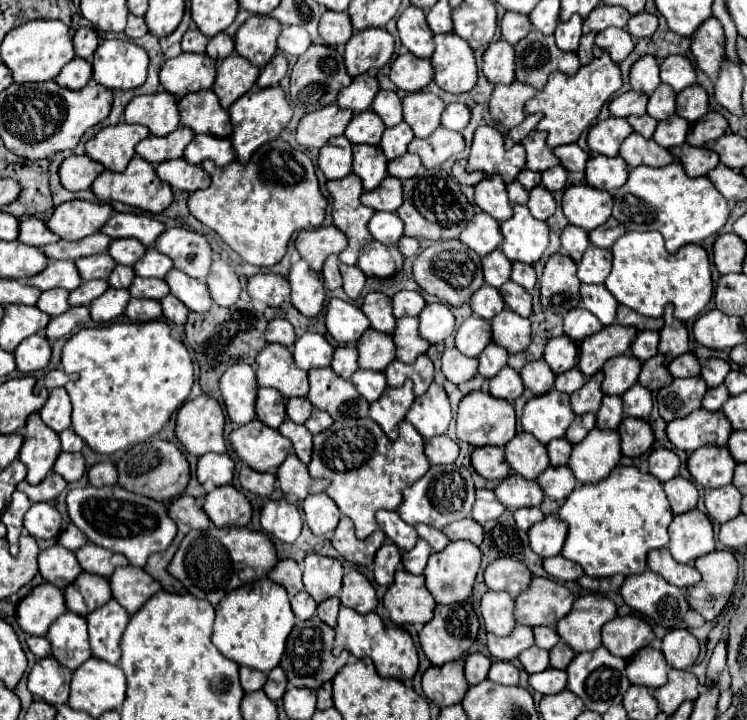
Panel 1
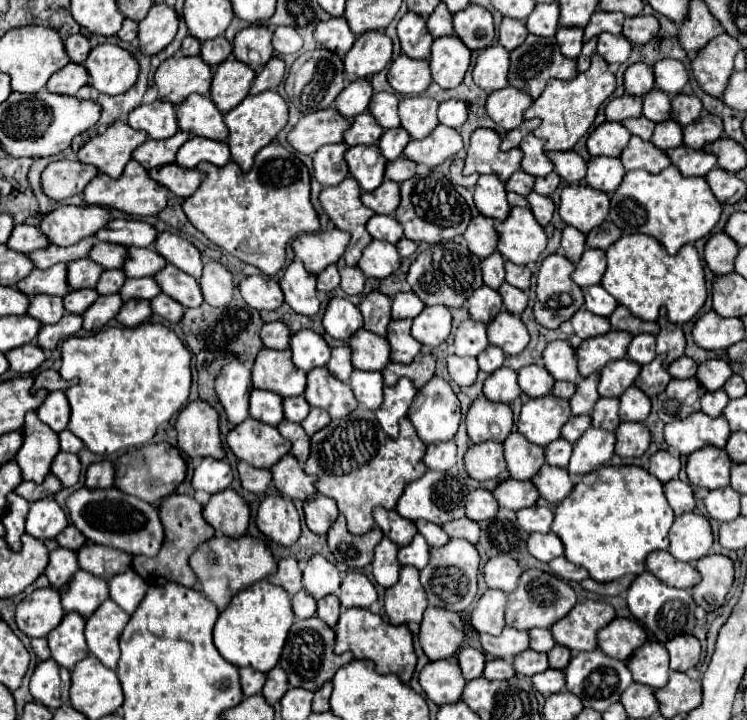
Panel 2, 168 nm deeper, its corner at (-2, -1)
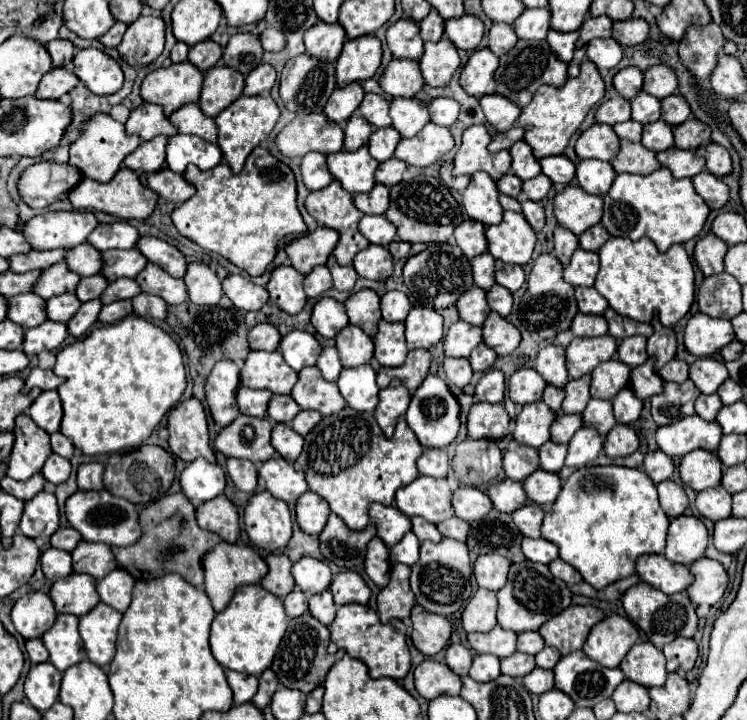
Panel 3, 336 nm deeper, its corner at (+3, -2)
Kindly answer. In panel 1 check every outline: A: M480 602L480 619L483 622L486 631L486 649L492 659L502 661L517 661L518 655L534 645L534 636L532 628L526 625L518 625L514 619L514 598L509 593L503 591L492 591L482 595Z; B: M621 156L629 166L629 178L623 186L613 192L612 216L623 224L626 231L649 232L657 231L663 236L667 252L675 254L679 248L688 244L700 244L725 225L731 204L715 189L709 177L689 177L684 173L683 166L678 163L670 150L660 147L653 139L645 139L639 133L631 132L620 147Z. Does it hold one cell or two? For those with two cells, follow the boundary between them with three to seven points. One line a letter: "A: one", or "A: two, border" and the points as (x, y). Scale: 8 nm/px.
A: two, border (516, 624), (509, 632), (503, 635), (488, 632)
B: two, border (676, 160), (664, 166), (651, 167), (639, 165), (630, 168)

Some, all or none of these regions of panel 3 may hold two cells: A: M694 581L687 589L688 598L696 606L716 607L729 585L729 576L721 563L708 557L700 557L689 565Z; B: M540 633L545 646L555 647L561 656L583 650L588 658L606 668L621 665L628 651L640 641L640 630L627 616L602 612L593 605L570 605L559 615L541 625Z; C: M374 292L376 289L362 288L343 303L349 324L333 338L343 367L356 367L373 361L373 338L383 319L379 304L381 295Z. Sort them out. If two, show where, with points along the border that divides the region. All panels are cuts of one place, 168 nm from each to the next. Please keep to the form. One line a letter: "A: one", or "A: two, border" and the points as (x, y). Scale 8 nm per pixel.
A: one
B: two, border (606, 615), (589, 631), (583, 642), (583, 649)
C: two, border (349, 324), (358, 326), (372, 338)

